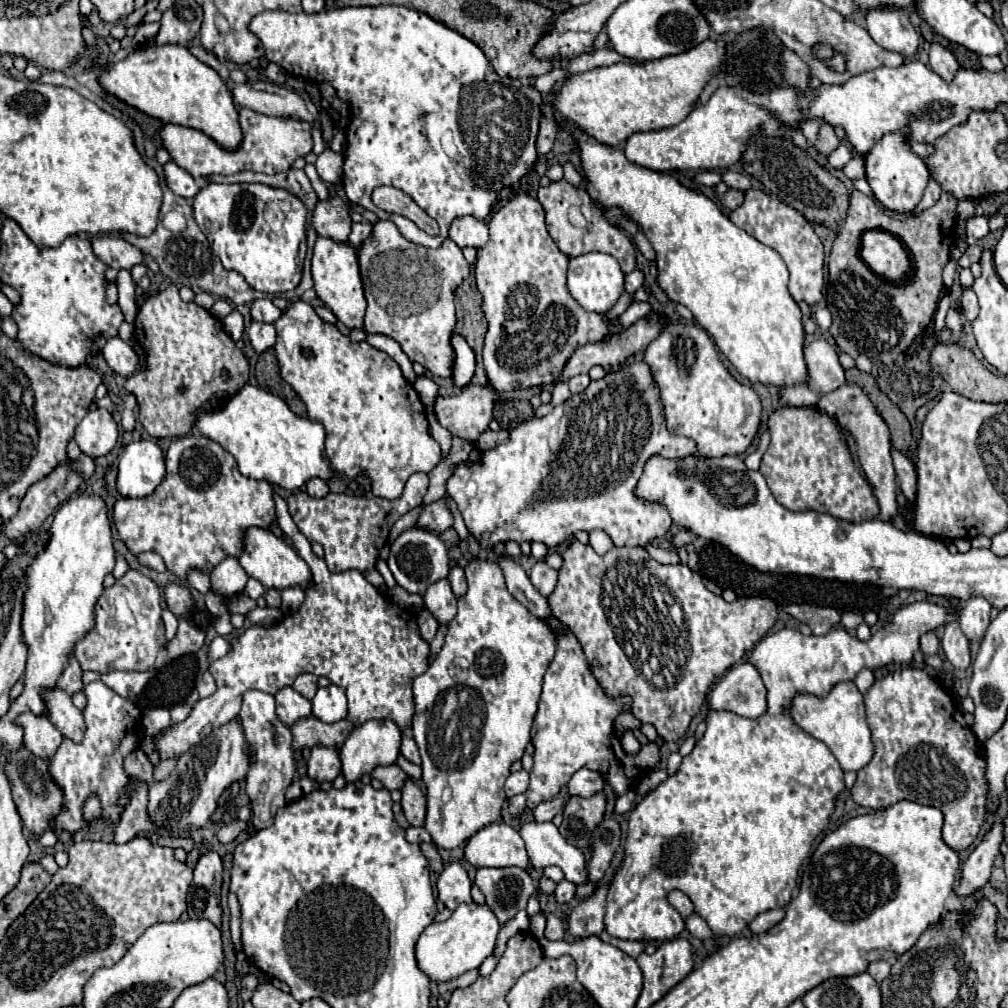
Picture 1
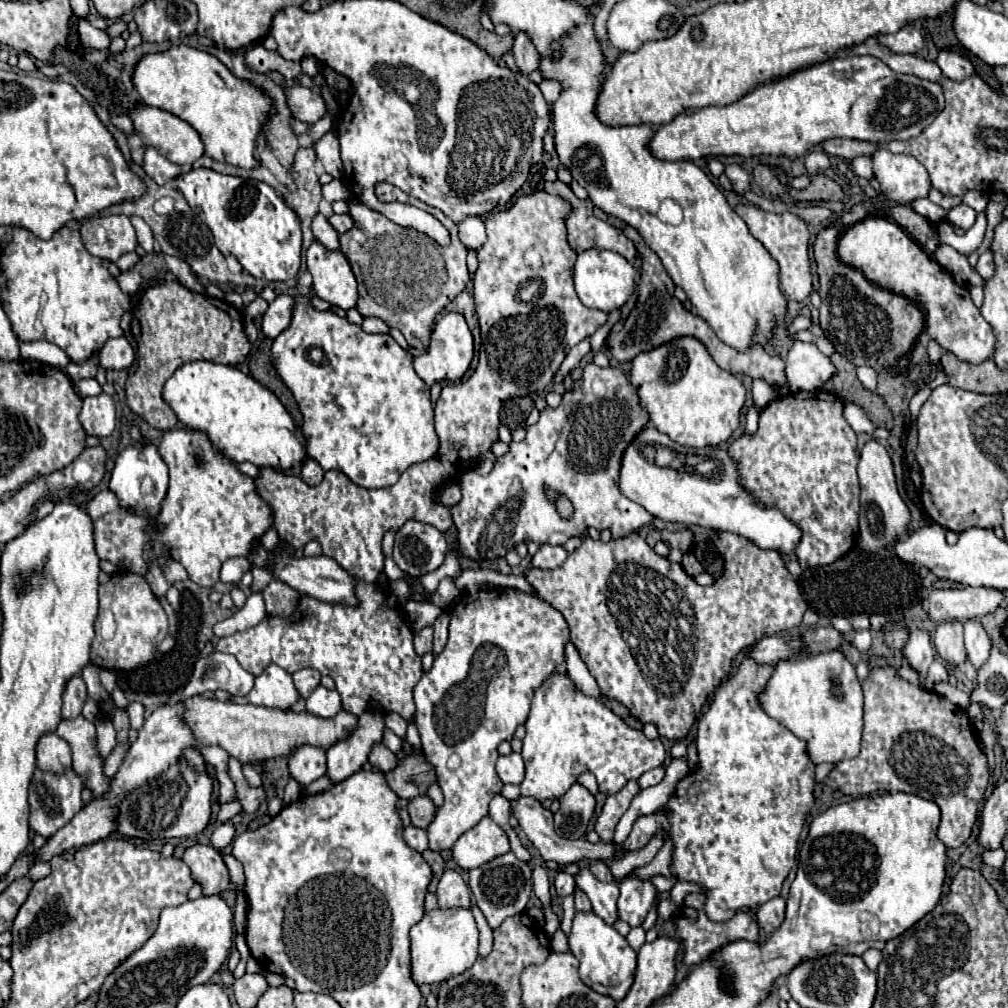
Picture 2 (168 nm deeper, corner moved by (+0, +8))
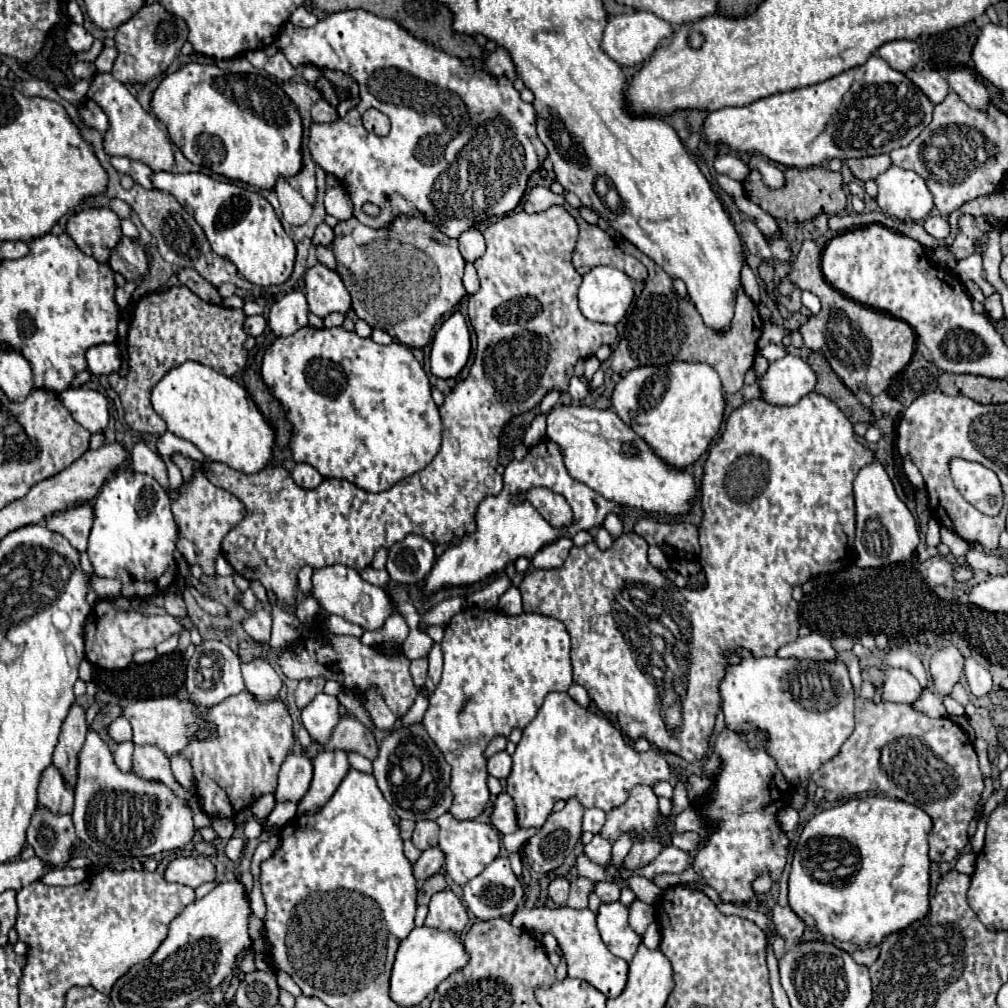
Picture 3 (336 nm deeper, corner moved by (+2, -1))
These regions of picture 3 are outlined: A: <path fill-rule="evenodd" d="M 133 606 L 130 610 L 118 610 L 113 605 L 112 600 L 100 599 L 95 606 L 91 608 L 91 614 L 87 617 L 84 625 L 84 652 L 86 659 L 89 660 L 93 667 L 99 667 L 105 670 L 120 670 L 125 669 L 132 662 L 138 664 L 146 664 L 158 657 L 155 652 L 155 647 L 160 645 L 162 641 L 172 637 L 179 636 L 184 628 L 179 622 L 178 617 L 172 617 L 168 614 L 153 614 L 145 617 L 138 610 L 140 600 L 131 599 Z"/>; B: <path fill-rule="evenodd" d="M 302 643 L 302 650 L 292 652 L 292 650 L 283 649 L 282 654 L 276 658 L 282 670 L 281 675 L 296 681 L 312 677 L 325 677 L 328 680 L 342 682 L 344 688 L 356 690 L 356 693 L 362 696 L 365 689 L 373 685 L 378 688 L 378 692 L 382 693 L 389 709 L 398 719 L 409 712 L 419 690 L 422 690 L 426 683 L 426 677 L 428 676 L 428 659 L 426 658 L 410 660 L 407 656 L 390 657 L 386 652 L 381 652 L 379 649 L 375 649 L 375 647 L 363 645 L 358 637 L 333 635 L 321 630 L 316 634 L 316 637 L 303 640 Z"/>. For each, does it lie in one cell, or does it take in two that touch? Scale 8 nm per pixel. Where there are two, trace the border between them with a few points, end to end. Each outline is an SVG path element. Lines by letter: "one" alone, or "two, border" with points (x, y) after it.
A: two, border (154, 648), (149, 647), (136, 650), (132, 654), (132, 661)
B: two, border (410, 660), (410, 676), (412, 683), (418, 690)

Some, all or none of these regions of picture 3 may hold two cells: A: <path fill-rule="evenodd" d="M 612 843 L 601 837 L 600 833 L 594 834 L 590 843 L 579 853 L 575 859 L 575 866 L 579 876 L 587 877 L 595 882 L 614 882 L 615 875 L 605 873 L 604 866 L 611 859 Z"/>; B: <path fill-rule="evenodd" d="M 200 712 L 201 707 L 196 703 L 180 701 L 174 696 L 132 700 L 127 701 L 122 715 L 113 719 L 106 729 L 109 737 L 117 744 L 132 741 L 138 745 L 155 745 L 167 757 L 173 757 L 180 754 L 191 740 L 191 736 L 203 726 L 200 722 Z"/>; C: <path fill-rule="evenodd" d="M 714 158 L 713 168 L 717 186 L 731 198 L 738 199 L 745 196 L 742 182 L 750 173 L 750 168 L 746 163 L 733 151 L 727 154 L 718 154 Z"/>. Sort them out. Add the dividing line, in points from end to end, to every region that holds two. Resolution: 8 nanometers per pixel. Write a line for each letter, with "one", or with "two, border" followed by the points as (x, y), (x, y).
A: two, border (584, 851), (593, 861), (603, 866)
B: two, border (122, 713), (122, 716), (130, 725), (132, 740)
C: two, border (715, 174), (724, 174), (741, 182)

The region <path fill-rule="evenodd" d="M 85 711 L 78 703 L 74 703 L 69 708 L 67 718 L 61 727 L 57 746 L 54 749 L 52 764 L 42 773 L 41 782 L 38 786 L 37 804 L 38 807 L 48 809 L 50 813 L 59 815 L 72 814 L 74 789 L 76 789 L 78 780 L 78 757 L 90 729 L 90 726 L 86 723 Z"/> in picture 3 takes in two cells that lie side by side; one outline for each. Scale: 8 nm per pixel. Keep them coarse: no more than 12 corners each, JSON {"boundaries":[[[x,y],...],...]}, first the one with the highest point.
{"boundaries":[[[78,703],[69,708],[52,758],[72,790],[90,729]],[[49,765],[38,786],[38,807],[72,814],[74,790]]]}

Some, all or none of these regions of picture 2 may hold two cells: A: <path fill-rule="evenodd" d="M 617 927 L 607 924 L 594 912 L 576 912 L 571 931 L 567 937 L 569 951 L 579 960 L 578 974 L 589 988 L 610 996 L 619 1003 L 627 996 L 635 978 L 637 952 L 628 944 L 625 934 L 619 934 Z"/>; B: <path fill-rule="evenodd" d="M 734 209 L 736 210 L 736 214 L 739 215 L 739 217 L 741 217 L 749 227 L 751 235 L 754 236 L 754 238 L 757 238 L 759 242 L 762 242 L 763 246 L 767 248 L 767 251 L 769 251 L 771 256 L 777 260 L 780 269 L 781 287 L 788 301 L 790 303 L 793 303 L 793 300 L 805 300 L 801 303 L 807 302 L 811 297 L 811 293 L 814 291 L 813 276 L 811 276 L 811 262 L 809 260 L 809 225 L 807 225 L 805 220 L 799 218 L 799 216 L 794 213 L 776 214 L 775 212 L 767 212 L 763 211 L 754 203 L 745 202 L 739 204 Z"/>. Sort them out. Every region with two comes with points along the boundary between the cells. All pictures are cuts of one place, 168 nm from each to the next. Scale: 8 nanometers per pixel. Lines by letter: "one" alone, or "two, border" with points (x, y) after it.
A: one
B: one

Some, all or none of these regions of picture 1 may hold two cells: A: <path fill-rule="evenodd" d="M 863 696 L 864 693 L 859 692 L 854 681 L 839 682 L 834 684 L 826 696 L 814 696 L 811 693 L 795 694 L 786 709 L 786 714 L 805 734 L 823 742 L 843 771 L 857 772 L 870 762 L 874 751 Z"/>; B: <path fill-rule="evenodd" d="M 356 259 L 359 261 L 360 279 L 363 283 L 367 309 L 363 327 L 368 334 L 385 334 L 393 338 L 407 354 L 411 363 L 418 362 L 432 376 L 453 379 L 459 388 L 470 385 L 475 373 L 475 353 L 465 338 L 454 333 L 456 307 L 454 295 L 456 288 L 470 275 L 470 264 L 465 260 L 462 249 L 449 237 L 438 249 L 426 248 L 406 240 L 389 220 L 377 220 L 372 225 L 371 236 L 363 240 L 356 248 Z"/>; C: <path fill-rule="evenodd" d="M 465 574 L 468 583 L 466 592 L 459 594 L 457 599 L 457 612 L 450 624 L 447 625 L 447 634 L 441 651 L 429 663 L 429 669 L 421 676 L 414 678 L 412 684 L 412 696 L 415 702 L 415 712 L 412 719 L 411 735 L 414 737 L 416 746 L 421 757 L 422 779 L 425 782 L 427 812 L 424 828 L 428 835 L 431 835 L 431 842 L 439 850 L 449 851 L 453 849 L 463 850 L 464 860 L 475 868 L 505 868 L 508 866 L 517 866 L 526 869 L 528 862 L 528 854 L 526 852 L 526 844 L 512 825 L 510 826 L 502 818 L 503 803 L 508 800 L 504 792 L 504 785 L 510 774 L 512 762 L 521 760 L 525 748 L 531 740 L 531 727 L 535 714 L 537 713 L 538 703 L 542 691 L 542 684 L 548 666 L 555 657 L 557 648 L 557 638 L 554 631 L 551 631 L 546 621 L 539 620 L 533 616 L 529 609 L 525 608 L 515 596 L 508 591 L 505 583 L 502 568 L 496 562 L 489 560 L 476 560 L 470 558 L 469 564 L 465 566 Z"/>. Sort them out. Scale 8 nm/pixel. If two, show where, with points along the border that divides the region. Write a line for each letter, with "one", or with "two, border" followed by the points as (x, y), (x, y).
A: one
B: two, border (453, 332), (450, 336), (450, 345), (453, 353), (451, 376)
C: two, border (501, 819), (481, 827), (462, 848)

